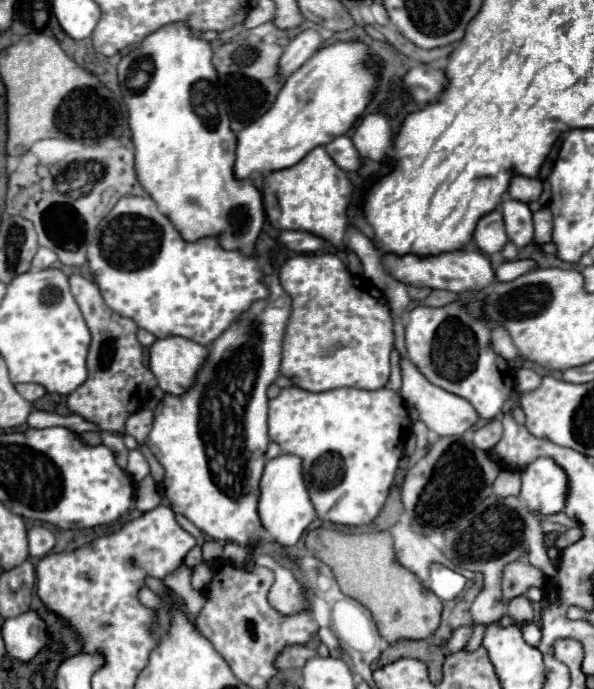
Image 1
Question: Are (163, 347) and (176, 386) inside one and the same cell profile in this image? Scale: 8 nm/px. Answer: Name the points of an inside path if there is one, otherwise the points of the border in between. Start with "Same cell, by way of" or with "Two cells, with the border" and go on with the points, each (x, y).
Same cell, by way of (174, 387)

